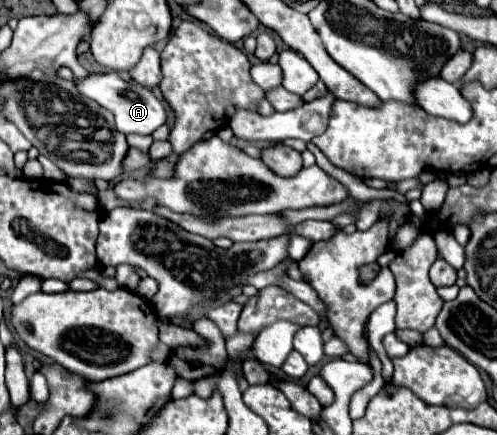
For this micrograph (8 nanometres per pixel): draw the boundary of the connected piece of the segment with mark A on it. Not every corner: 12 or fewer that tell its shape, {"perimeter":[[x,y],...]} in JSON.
{"perimeter":[[117,73],[75,79],[79,93],[111,111],[121,133],[151,135],[163,103]]}

